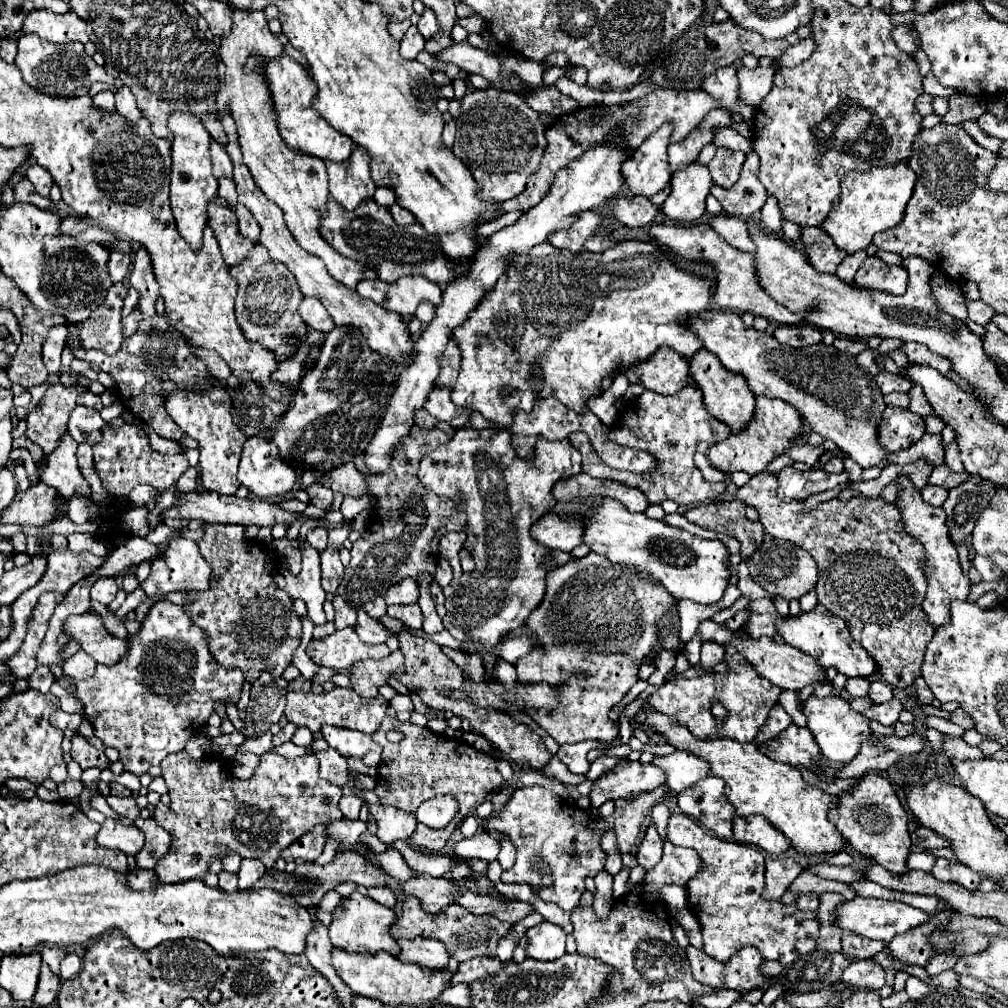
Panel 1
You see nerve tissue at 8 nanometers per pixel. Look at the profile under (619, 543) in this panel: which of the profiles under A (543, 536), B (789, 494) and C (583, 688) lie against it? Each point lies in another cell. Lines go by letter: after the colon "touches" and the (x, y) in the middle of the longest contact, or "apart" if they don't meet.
A: touches (574, 519)
B: apart
C: touches (638, 571)

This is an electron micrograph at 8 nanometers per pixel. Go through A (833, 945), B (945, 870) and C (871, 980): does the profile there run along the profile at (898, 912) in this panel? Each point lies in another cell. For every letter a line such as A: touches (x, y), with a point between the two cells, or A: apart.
A: touches (837, 927)
B: apart
C: apart

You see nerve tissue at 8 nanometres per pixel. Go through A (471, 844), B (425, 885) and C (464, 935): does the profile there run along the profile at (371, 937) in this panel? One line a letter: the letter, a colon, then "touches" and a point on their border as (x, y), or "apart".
A: apart
B: apart
C: touches (391, 927)

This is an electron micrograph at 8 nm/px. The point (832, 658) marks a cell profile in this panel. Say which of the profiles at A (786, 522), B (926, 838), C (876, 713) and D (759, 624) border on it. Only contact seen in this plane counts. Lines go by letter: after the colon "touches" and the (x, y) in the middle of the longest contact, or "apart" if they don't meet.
A: touches (856, 640)
B: apart
C: apart
D: touches (776, 627)

